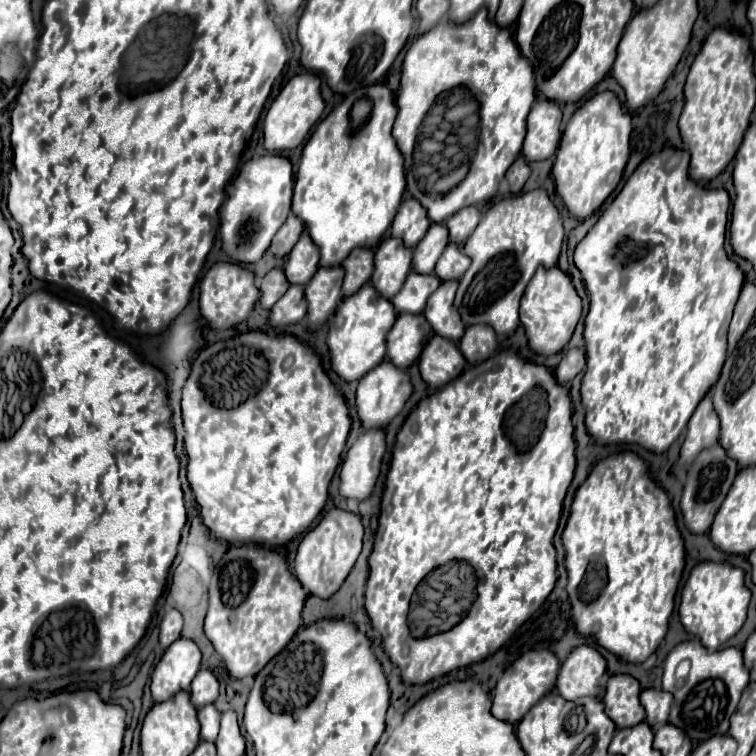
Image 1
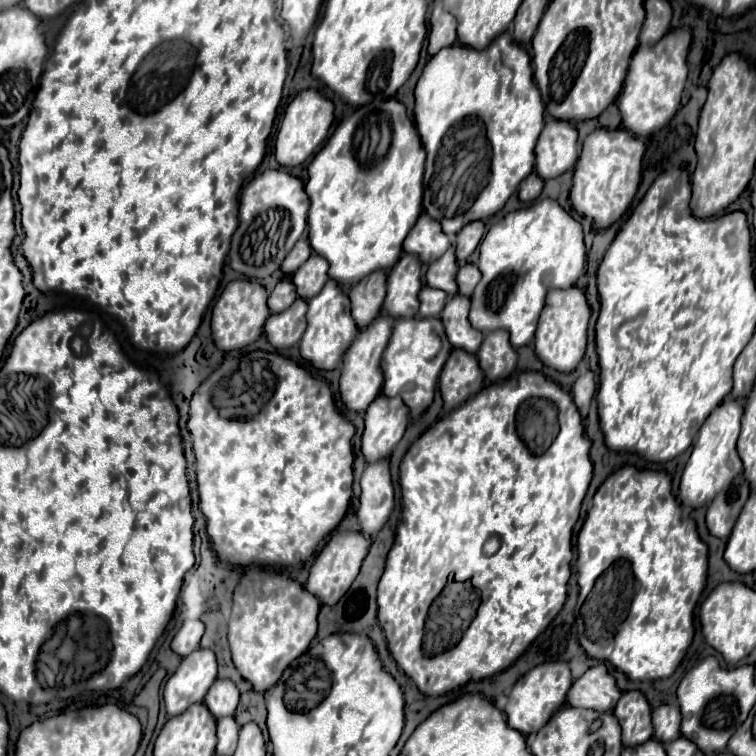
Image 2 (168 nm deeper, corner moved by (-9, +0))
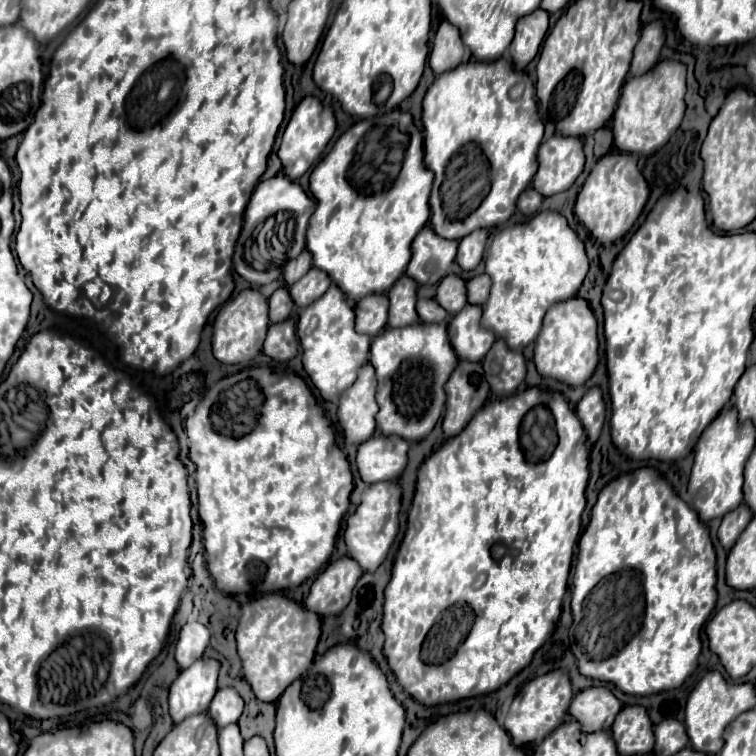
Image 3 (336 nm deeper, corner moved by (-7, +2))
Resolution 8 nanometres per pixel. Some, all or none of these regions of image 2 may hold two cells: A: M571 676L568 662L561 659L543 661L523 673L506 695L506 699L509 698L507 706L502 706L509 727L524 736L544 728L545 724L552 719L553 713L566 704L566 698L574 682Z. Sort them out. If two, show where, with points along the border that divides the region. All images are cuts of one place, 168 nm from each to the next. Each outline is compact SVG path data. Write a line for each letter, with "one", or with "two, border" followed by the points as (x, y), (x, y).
A: one

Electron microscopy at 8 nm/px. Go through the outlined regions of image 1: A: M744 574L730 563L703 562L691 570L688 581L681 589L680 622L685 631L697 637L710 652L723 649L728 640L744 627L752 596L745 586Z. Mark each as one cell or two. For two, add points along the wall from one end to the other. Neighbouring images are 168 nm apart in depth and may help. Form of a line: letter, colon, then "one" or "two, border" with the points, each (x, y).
A: one

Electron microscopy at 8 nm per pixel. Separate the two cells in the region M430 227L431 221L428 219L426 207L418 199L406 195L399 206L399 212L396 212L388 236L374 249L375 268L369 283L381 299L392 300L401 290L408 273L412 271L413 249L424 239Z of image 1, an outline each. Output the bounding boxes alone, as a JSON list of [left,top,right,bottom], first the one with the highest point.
[[388,195,430,249],[369,236,413,300]]

